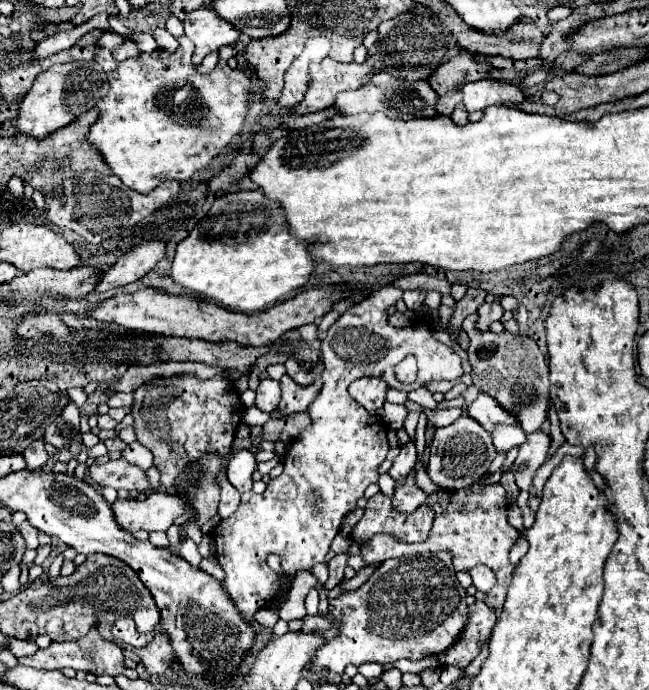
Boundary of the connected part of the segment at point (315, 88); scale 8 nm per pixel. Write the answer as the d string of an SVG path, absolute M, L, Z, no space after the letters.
M324 58L322 62L310 68L310 80L304 100L292 110L292 114L308 114L318 112L332 106L334 96L344 90L352 90L358 84L358 70L354 66L334 62L332 58Z

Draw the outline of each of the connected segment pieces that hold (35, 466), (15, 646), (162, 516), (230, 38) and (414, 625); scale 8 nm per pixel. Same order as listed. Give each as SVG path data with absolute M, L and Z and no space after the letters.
M36 440L32 446L28 446L24 450L24 458L26 458L26 468L28 470L40 470L48 462L48 454L44 450L44 442Z
M8 638L8 650L14 656L30 656L30 652L34 652L34 648L38 648L34 642L22 642L22 640Z
M170 490L154 492L148 498L126 500L116 498L112 504L112 512L120 528L134 534L138 530L146 532L166 532L174 520L186 512L188 498L178 496Z
M202 6L194 12L190 12L184 20L186 36L196 44L194 52L194 64L198 66L206 54L220 50L226 44L236 44L240 38L240 30L236 30L226 20L220 20L212 8Z
M448 552L440 554L414 554L384 560L378 570L360 586L360 590L344 592L336 600L330 600L328 614L334 618L332 622L322 616L304 616L304 632L316 632L326 638L326 642L314 652L310 660L312 674L322 670L332 670L342 674L346 664L360 666L364 662L394 662L400 658L422 660L426 656L438 656L452 646L466 624L466 590L456 580L456 570L452 566L452 558Z

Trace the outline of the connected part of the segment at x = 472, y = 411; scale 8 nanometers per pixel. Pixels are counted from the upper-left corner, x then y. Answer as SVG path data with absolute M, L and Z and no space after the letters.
M480 392L478 398L466 408L466 416L474 418L488 432L494 432L496 424L518 424L518 420L512 420L508 410L500 408L500 404L484 392Z

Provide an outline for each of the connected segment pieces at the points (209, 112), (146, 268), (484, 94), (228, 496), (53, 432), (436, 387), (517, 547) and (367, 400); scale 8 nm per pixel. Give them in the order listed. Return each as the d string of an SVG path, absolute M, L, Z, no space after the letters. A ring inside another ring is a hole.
M178 48L176 52L154 50L120 62L118 68L108 74L110 92L96 104L100 116L88 132L88 142L100 152L112 172L128 188L140 194L152 192L164 180L190 180L192 174L206 168L208 162L218 156L244 126L244 118L248 114L250 78L242 70L230 68L226 62L220 62L210 74L202 76L192 68L190 60L184 60L188 56L190 52L184 52L184 48ZM180 100L194 100L190 120L184 120L184 114L180 114Z
M142 240L140 244L132 246L132 250L128 250L108 272L104 272L94 292L106 292L140 280L164 258L164 254L166 240Z
M490 78L466 84L462 88L462 94L464 94L464 106L468 112L484 110L488 104L516 106L520 104L520 100L524 100L520 86L514 86L508 82L496 82Z
M222 474L220 476L220 488L222 488L222 500L218 506L218 518L228 518L236 512L238 504L240 504L240 492L228 482L228 478Z
M70 402L66 404L64 412L60 418L56 418L44 434L44 440L48 444L54 444L58 450L68 448L74 440L80 438L80 418L78 418L78 408Z
M460 380L453 381L432 381L426 384L426 388L432 393L441 392L443 394L447 393L453 386L459 383Z
M518 538L518 542L512 546L512 552L510 552L510 562L512 564L518 564L520 562L520 558L524 556L528 552L528 542L526 542L526 538Z
M362 376L356 382L350 384L350 396L360 402L370 414L380 416L382 414L382 404L386 400L386 390L388 384L376 376Z

